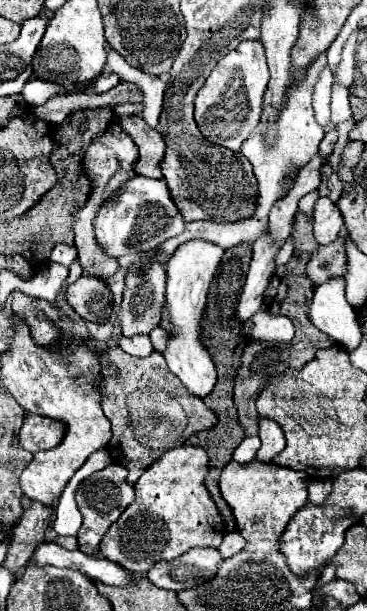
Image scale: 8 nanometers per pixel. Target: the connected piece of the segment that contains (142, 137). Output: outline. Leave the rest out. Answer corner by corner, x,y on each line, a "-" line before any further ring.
123,116
119,118
119,124
123,124
123,130
131,134
135,144
139,144
139,164
135,164
135,172
147,178
163,178
159,164
165,156
167,146
161,132
149,128
145,120
137,116

